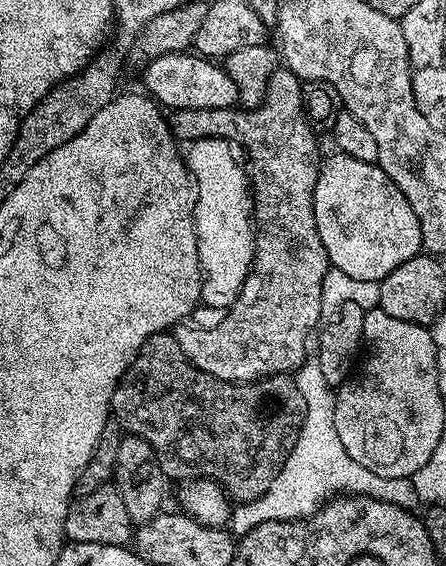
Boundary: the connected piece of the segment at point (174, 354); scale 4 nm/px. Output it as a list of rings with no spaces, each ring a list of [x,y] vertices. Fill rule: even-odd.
[[[170,333],[153,335],[144,341],[144,345],[140,345],[140,353],[136,353],[132,365],[126,370],[124,377],[118,383],[118,388],[112,393],[110,410],[123,432],[138,435],[144,441],[148,441],[148,445],[152,445],[152,453],[156,453],[158,464],[162,466],[162,472],[171,480],[178,478],[178,480],[181,480],[183,476],[213,479],[215,483],[222,486],[227,496],[238,505],[250,503],[253,499],[260,498],[266,492],[272,480],[281,476],[282,466],[291,462],[294,455],[296,437],[302,432],[302,417],[306,414],[304,397],[300,397],[300,389],[296,389],[296,381],[289,374],[269,375],[266,379],[255,379],[253,383],[230,383],[227,379],[212,377],[212,373],[204,373],[191,363],[188,356],[180,349],[178,340]]]

